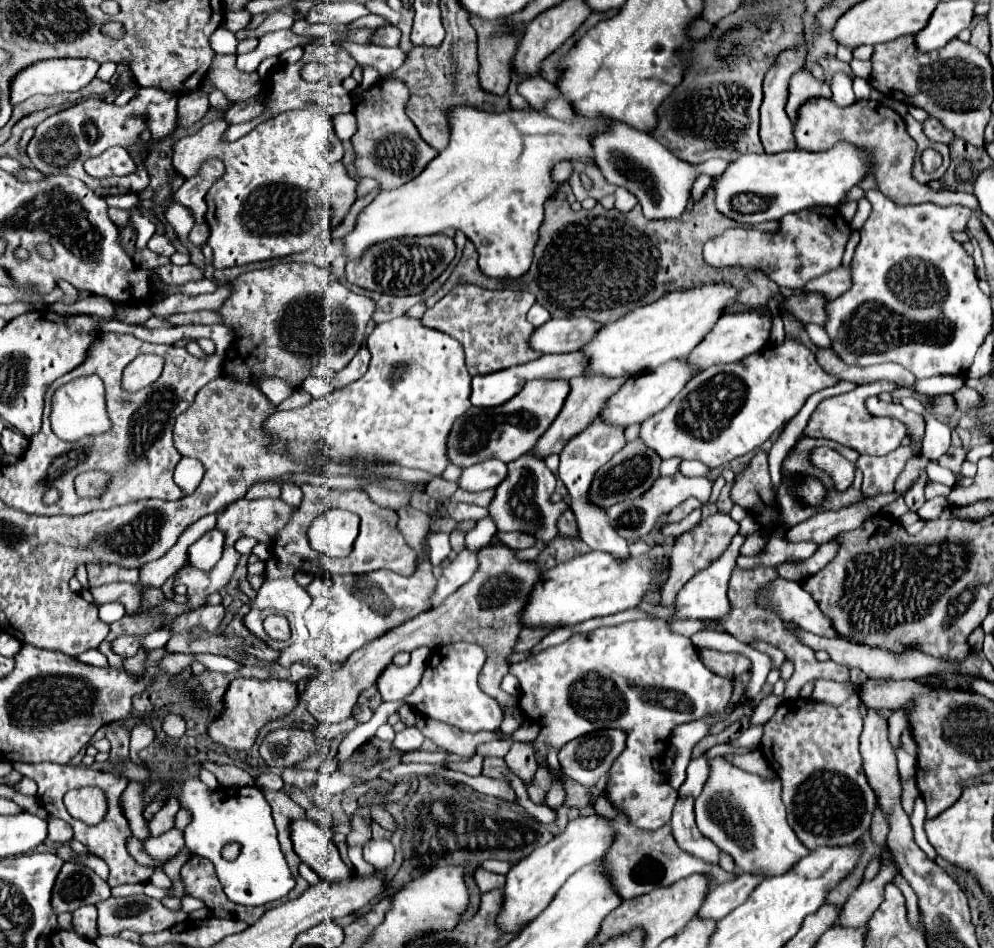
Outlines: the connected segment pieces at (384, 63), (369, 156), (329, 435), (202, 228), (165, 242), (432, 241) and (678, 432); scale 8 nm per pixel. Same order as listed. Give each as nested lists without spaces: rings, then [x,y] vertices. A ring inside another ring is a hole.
[[[336,42],[336,46],[350,52],[350,56],[358,62],[360,68],[372,66],[380,72],[380,76],[392,74],[406,60],[406,52],[402,52],[400,48],[384,48],[384,46],[354,44],[354,42]]]
[[[382,78],[372,88],[364,90],[362,100],[354,108],[354,116],[358,120],[358,132],[352,136],[352,146],[354,146],[354,152],[356,152],[356,158],[354,158],[356,174],[360,178],[374,178],[374,180],[378,180],[382,190],[398,188],[398,186],[406,184],[410,178],[416,178],[428,166],[428,162],[436,156],[436,150],[432,150],[420,138],[420,134],[416,132],[412,120],[406,116],[406,112],[404,112],[406,96],[408,96],[406,84],[402,84],[400,80],[394,80],[394,78]]]
[[[394,318],[390,322],[378,324],[368,336],[368,348],[372,354],[368,372],[356,382],[330,392],[324,398],[312,400],[304,408],[290,412],[276,412],[266,418],[262,430],[272,438],[270,450],[290,454],[292,460],[306,462],[310,456],[320,454],[320,458],[334,464],[348,464],[354,460],[380,460],[406,468],[420,468],[434,476],[440,476],[448,466],[446,458],[446,438],[458,416],[470,408],[470,380],[464,366],[464,350],[458,340],[438,332],[436,328],[426,328],[420,318]]]
[[[206,224],[194,226],[192,232],[190,232],[190,240],[194,242],[194,246],[202,248],[202,244],[206,244],[206,240],[208,240],[208,226]]]
[[[154,234],[148,241],[147,247],[156,254],[162,254],[162,256],[172,256],[176,252],[174,246],[170,244],[170,240],[162,234]]]
[[[446,234],[422,238],[398,238],[372,246],[360,260],[346,264],[346,278],[350,284],[364,290],[376,290],[394,296],[420,294],[434,278],[438,278],[456,256],[456,244]]]
[[[786,336],[786,340],[778,346],[774,344],[766,346],[738,362],[710,366],[700,374],[692,376],[686,388],[682,388],[682,392],[664,410],[660,410],[642,424],[640,438],[646,444],[646,448],[654,450],[662,460],[668,458],[700,460],[708,468],[716,470],[728,464],[730,460],[762,446],[784,422],[788,422],[800,412],[810,394],[834,386],[836,382],[838,378],[826,374],[816,362],[816,356],[804,344]]]

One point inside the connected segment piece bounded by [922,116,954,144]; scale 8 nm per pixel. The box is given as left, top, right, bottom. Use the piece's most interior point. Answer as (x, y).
(935, 132)

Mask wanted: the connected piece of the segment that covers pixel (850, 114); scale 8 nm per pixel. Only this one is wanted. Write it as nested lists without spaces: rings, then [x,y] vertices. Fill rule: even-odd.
[[[808,100],[802,108],[800,108],[800,116],[798,122],[794,124],[794,136],[796,136],[796,144],[798,148],[804,150],[826,150],[832,148],[838,142],[850,142],[858,148],[866,148],[866,152],[870,152],[870,164],[874,164],[872,168],[872,176],[876,180],[876,186],[882,194],[886,194],[894,204],[906,206],[906,204],[920,204],[920,202],[934,202],[940,206],[950,206],[950,204],[962,204],[968,206],[972,210],[978,210],[978,200],[974,198],[974,194],[966,194],[966,192],[934,192],[928,186],[916,182],[912,178],[912,160],[916,154],[916,142],[912,140],[912,136],[906,132],[906,124],[902,120],[900,114],[896,114],[892,108],[882,106],[878,102],[872,100],[858,100],[854,102],[850,108],[838,108],[832,100]]]

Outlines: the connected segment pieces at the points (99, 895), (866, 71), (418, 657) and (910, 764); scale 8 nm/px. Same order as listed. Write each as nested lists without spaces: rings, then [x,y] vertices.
[[[66,862],[52,890],[52,908],[54,914],[74,912],[82,904],[96,904],[106,898],[110,898],[110,886],[96,872],[74,862]]]
[[[852,60],[850,62],[850,68],[852,68],[852,74],[856,78],[868,78],[870,76],[870,62],[862,62],[862,60]]]
[[[416,648],[406,666],[398,668],[390,664],[378,678],[376,686],[384,702],[402,702],[422,680],[422,672],[426,668],[426,660],[430,656],[428,648]]]
[[[902,748],[896,752],[896,758],[898,758],[898,768],[900,768],[900,778],[904,782],[914,780],[914,776],[916,776],[916,758],[906,754]]]

